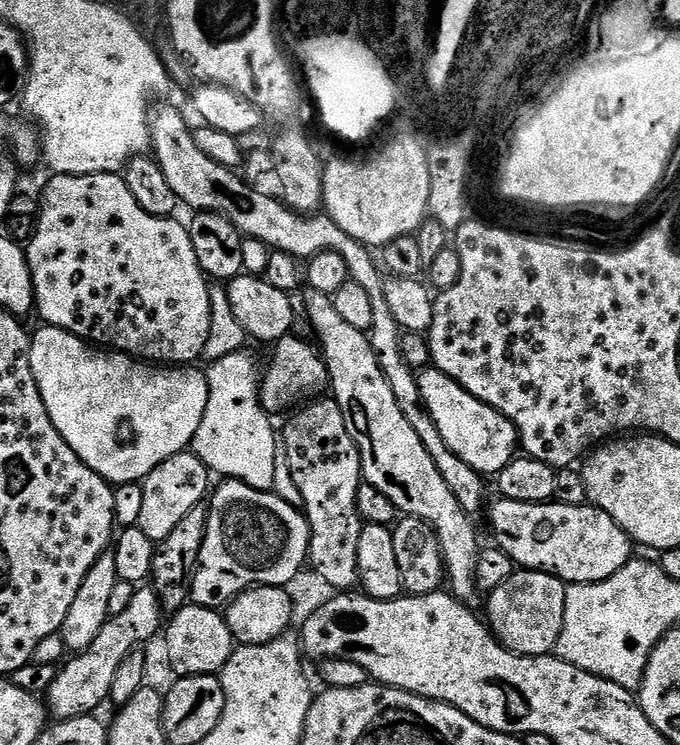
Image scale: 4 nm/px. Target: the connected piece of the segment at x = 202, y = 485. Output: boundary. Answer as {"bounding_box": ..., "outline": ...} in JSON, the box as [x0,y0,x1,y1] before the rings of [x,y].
{"bounding_box":[136,450,210,541],"outline":[[[185,450],[174,454],[170,458],[166,458],[166,462],[162,462],[150,475],[144,477],[142,483],[142,515],[138,517],[136,527],[142,530],[142,534],[146,534],[146,538],[154,541],[162,541],[170,538],[171,532],[178,526],[178,522],[182,522],[182,518],[186,518],[186,514],[190,514],[190,510],[194,510],[194,506],[205,503],[206,497],[210,492],[210,484],[208,488],[208,479],[210,473],[201,460],[196,457],[196,453],[191,450]]]}

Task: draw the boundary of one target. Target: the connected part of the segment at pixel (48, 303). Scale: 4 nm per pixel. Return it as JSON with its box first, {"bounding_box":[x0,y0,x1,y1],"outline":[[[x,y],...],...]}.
{"bounding_box":[26,172,210,366],"outline":[[[103,172],[102,174],[86,174],[85,176],[57,176],[51,177],[52,181],[44,188],[44,197],[40,200],[40,217],[36,220],[36,233],[32,236],[32,241],[26,244],[26,251],[28,253],[28,265],[30,266],[30,278],[34,286],[34,298],[36,299],[34,308],[40,316],[45,325],[49,328],[61,328],[70,334],[74,334],[79,340],[87,340],[93,346],[103,346],[108,350],[115,350],[117,352],[126,352],[133,358],[139,358],[145,362],[155,362],[160,366],[188,366],[196,359],[199,361],[204,355],[204,347],[206,346],[206,338],[210,338],[210,294],[208,289],[210,287],[209,281],[206,279],[204,272],[198,266],[198,258],[194,258],[194,246],[190,246],[190,234],[187,227],[183,223],[179,224],[179,219],[169,218],[166,216],[155,216],[154,214],[146,214],[146,210],[142,210],[142,206],[138,206],[138,202],[134,198],[134,194],[130,194],[130,190],[126,186],[123,175],[115,172]]]}

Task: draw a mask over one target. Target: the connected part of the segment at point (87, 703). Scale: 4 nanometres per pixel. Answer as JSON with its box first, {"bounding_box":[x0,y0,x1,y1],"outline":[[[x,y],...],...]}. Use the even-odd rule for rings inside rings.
{"bounding_box":[46,586,166,721],"outline":[[[152,586],[136,588],[130,606],[122,614],[108,617],[106,626],[98,633],[98,638],[85,652],[77,652],[59,669],[53,684],[46,693],[46,707],[57,721],[69,720],[75,716],[86,716],[95,713],[110,700],[110,685],[114,682],[114,673],[126,658],[126,654],[137,651],[152,635],[161,631],[166,613],[160,606],[160,599]]]}

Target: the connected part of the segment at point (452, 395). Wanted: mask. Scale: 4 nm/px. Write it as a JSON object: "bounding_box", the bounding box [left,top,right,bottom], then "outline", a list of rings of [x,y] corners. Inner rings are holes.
{"bounding_box":[418,366,518,478],"outline":[[[434,366],[425,367],[418,379],[426,410],[434,426],[438,426],[438,434],[442,434],[446,446],[450,446],[450,450],[454,450],[454,454],[458,454],[458,458],[462,458],[466,466],[470,466],[481,476],[491,478],[499,474],[518,452],[518,437],[514,425],[498,410],[474,398],[474,394],[470,394],[462,385],[454,382],[454,378],[442,374],[442,370]]]}

